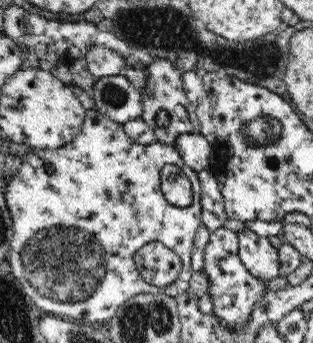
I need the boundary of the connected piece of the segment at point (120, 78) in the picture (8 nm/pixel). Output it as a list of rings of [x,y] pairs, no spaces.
[[[124,75],[101,77],[91,90],[94,109],[116,123],[142,118],[142,92]]]

